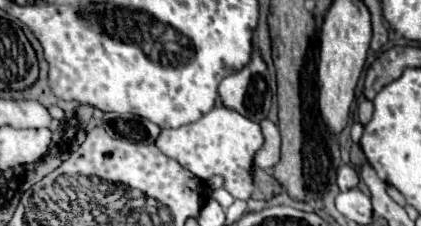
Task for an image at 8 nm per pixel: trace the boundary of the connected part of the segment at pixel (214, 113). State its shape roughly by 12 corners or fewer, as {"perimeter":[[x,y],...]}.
{"perimeter":[[220,105],[156,147],[250,199],[258,123]]}

